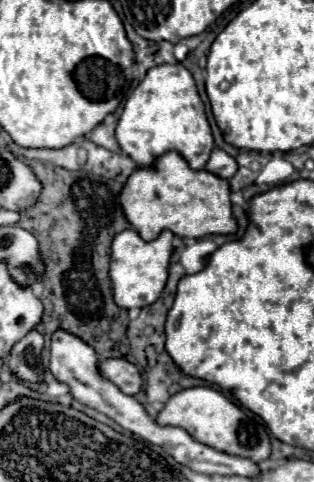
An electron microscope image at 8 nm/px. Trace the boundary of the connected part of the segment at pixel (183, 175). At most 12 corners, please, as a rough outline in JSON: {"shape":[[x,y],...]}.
{"shape":[[176,152],[120,190],[144,240],[236,232],[228,180]]}

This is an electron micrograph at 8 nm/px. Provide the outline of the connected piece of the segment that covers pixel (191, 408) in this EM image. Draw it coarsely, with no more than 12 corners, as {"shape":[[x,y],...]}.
{"shape":[[208,386],[170,396],[156,422],[256,464],[262,420]]}

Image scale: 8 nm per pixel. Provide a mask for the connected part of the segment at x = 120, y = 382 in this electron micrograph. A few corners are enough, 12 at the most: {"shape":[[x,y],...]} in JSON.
{"shape":[[102,358],[98,370],[128,396],[142,386],[142,376],[128,360]]}

